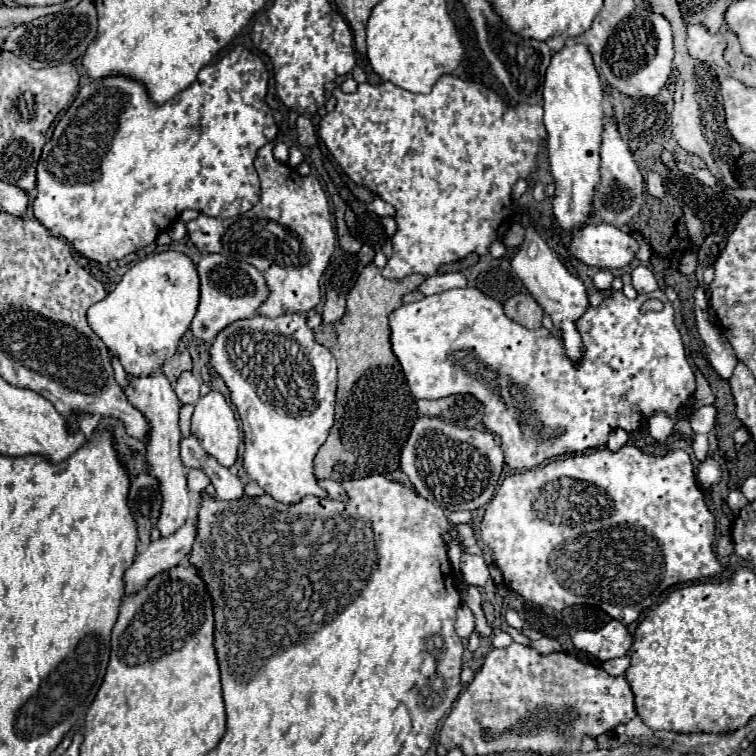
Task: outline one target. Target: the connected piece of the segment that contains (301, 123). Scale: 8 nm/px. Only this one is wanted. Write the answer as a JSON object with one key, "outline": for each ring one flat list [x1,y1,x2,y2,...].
{"outline":[[299,116,297,118,297,134,299,134,299,144,301,146,315,146,317,144,317,136,315,136,315,128,311,124,311,120,307,116]]}

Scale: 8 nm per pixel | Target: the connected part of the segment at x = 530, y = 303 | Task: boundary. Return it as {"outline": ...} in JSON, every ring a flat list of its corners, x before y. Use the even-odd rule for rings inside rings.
{"outline":[[527,292,511,297,504,303,503,308,509,318,515,322,521,322,527,328,539,328,541,326,543,308]]}

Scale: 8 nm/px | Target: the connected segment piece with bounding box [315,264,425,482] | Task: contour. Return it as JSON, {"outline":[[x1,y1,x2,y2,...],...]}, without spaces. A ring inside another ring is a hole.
{"outline":[[367,264,347,296,347,312,339,320,339,344,337,324,329,328,333,334,329,334,325,344,339,362,339,388,335,426,315,456,317,478,345,482,399,470,401,448,419,414,401,364,389,344,389,312,397,310,403,304,403,296,417,290,423,280,425,276,421,274,411,274,401,282,389,280,381,276,375,264]]}

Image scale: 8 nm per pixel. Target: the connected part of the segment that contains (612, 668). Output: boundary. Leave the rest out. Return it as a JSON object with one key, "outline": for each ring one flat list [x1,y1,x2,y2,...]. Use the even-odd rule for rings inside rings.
{"outline":[[623,656,623,658,615,658,615,660,607,660,601,664,605,672,609,672,611,676,623,676,629,668,629,658]]}

